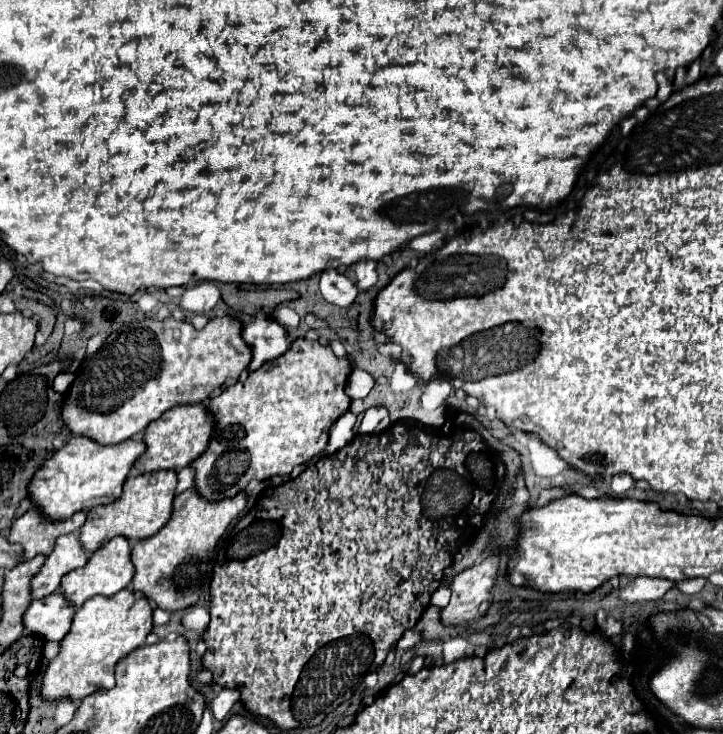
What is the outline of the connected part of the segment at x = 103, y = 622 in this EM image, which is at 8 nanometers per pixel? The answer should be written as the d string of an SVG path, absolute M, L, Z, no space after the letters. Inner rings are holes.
M121 590L115 596L93 596L73 616L69 634L61 640L59 654L47 664L41 678L39 694L45 702L69 698L73 702L93 694L93 690L109 688L115 682L115 664L145 644L147 634L153 628L153 608L147 598L137 598L129 590Z

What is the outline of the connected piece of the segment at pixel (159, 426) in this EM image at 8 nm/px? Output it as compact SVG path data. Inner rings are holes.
M187 404L187 406L175 406L167 410L161 418L153 420L143 434L143 442L147 450L137 458L133 464L137 472L159 472L159 470L175 470L181 472L181 468L189 466L193 458L199 458L205 448L209 446L209 438L213 432L213 418L207 414L205 404Z

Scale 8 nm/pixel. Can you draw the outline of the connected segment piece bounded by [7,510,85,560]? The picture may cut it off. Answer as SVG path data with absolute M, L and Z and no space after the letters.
M29 510L21 518L11 524L11 532L7 536L9 542L23 546L23 560L31 560L37 554L49 554L59 536L77 532L85 522L85 512L73 514L69 520L61 522L45 522L37 510Z

